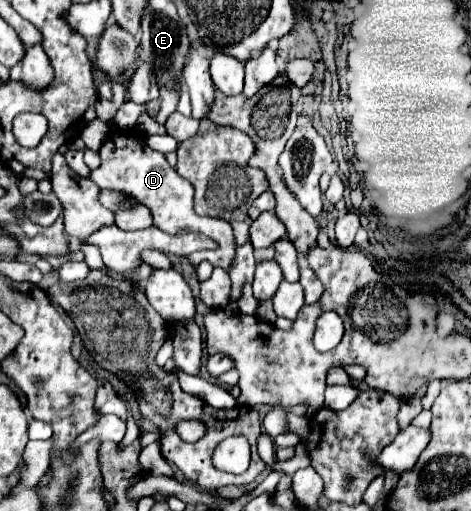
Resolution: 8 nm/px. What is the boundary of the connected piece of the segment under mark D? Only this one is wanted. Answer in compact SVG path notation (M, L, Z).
M116 130L110 134L110 142L104 142L100 148L100 166L92 170L90 178L102 186L102 188L114 188L114 190L126 190L128 194L134 194L148 210L152 212L154 226L168 234L182 234L182 232L202 232L208 238L216 240L221 246L221 253L190 254L188 260L192 264L200 264L202 260L208 260L212 266L220 266L224 270L230 268L230 262L234 258L234 236L232 226L226 220L218 218L202 218L196 216L192 210L192 196L194 188L188 180L184 180L164 158L162 152L152 150L144 144L144 136L140 132L124 132Z

